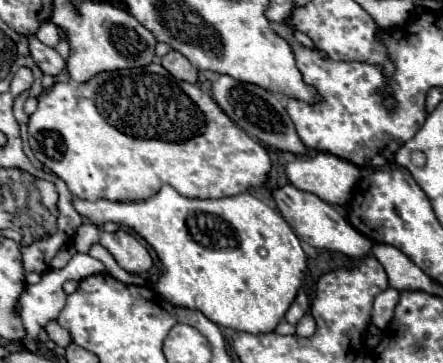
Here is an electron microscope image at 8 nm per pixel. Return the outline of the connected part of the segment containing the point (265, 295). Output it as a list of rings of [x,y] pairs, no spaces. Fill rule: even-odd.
[[[164,185],[152,199],[142,203],[114,203],[108,199],[86,201],[74,197],[72,205],[76,211],[80,211],[80,215],[86,215],[96,225],[114,221],[118,225],[128,225],[138,235],[142,235],[154,247],[166,269],[154,289],[172,305],[204,311],[204,315],[208,315],[208,319],[212,319],[216,325],[232,327],[252,335],[270,333],[282,321],[284,313],[302,287],[306,273],[306,253],[298,237],[276,209],[262,205],[262,201],[252,193],[240,193],[222,199],[190,199],[180,195],[174,187]]]

